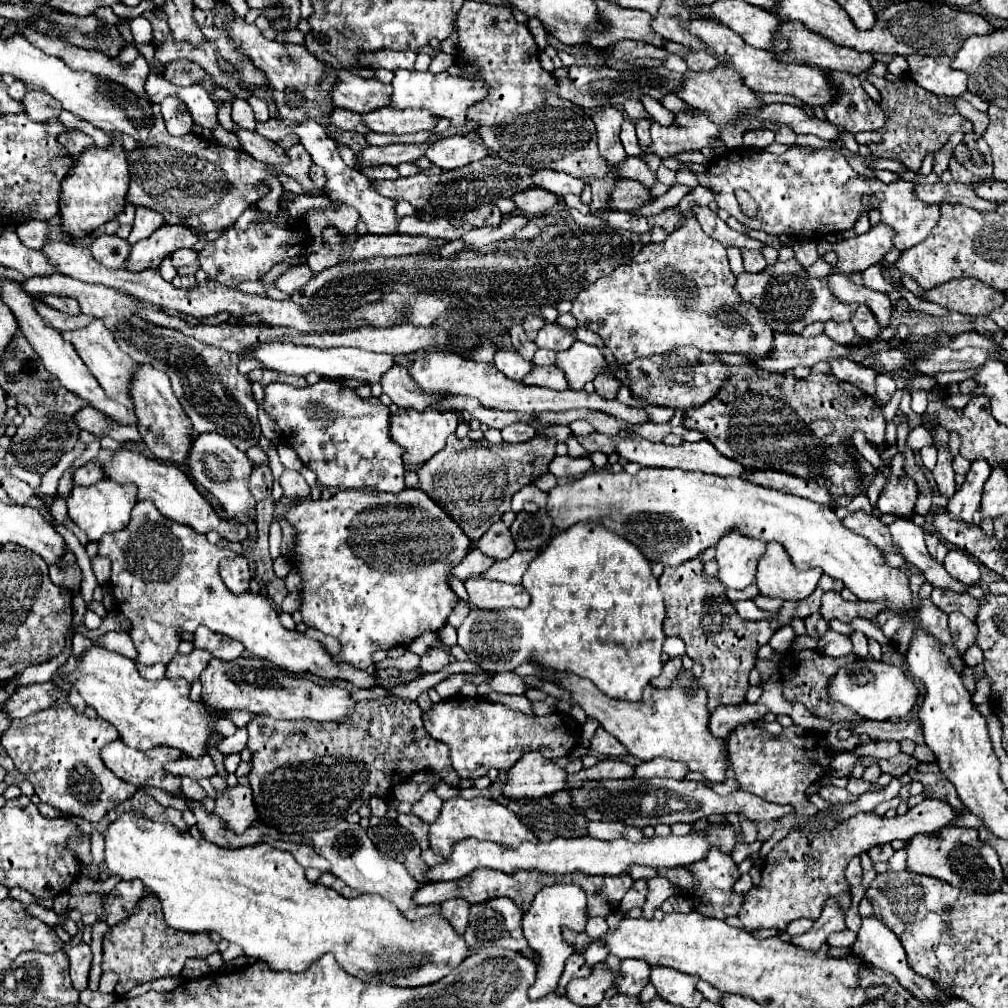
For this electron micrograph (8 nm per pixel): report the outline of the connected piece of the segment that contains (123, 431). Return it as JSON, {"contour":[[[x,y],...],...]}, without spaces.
{"contour":[[[81,408],[75,416],[75,424],[81,430],[87,430],[95,436],[111,436],[117,442],[127,442],[127,440],[141,440],[139,432],[135,426],[121,426],[117,422],[113,422],[111,418],[107,418],[103,412],[95,410],[95,408]]]}

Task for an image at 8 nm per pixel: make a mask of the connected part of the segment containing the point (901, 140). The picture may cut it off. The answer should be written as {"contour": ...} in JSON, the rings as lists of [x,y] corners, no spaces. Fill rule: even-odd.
{"contour":[[[869,76],[869,82],[881,92],[879,106],[885,112],[885,126],[879,128],[879,134],[883,140],[879,144],[869,144],[869,150],[875,156],[893,158],[893,160],[903,162],[911,170],[919,170],[929,150],[943,148],[949,136],[957,130],[963,130],[963,132],[971,130],[971,124],[959,116],[959,112],[951,106],[947,98],[939,98],[933,92],[919,88],[913,80],[889,82],[885,78]]]}

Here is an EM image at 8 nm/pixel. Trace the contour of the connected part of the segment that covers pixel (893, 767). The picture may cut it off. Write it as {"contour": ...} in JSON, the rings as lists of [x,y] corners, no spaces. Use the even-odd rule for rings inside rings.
{"contour":[[[899,752],[895,758],[889,758],[889,760],[863,758],[863,766],[865,766],[865,768],[867,768],[871,762],[877,762],[879,768],[881,768],[883,772],[889,772],[891,776],[901,776],[901,774],[905,774],[911,766],[917,764],[917,760],[915,760],[913,756],[907,756],[907,754],[903,754],[903,752]]]}

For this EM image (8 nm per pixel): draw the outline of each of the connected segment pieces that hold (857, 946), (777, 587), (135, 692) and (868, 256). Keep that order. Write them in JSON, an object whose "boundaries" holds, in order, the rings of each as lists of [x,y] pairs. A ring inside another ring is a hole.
{"boundaries":[[[[875,914],[861,918],[861,930],[857,932],[857,940],[855,940],[855,944],[853,944],[853,952],[855,952],[859,958],[871,962],[873,966],[877,966],[877,968],[881,968],[881,970],[893,974],[893,976],[899,980],[899,984],[901,984],[903,988],[907,988],[909,992],[913,992],[913,996],[915,996],[917,1000],[945,1002],[945,1000],[949,998],[949,996],[945,996],[941,990],[937,990],[929,978],[923,978],[923,976],[915,974],[915,972],[911,970],[911,966],[907,964],[905,950],[903,950],[899,938],[895,936],[895,932],[893,932],[891,928],[883,926],[881,918],[877,918]]],[[[769,542],[757,566],[755,584],[763,596],[781,600],[805,600],[817,586],[823,570],[797,570],[779,542]]],[[[91,646],[89,650],[85,650],[79,658],[77,658],[77,666],[71,674],[65,676],[69,686],[73,690],[77,690],[81,694],[81,698],[85,700],[87,706],[95,708],[95,712],[111,722],[117,730],[121,740],[131,746],[131,748],[139,748],[139,750],[149,750],[153,746],[171,746],[171,748],[179,748],[189,756],[201,756],[205,754],[205,742],[211,734],[209,730],[209,722],[217,720],[211,718],[205,712],[205,704],[195,704],[189,700],[189,682],[187,680],[159,680],[159,682],[149,682],[145,680],[137,666],[133,664],[131,658],[121,656],[117,652],[99,648],[99,646]]],[[[883,222],[875,224],[869,232],[841,242],[821,242],[817,248],[819,256],[825,256],[827,252],[837,254],[837,268],[841,272],[853,274],[863,272],[871,264],[877,264],[883,260],[883,254],[893,248],[893,234],[895,230]]]]}

